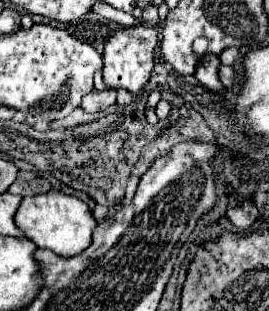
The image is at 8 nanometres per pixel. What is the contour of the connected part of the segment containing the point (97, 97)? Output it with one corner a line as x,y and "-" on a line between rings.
106,88
104,92
90,92
88,96
84,96
82,100
82,110
88,114
96,114
96,112
104,112
106,108
110,108
116,102
116,92
112,92
110,88

